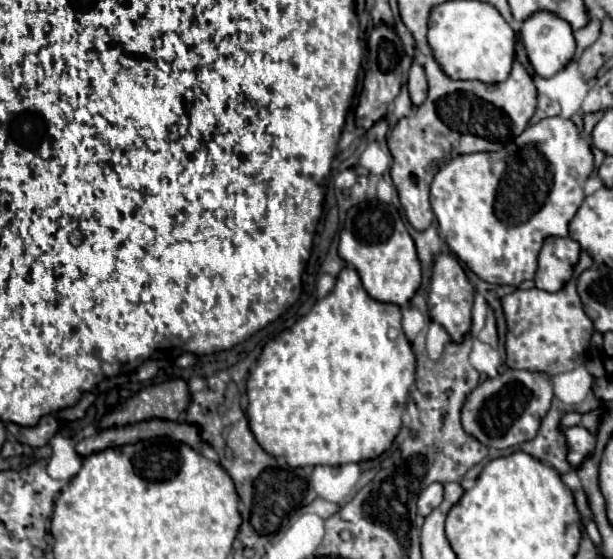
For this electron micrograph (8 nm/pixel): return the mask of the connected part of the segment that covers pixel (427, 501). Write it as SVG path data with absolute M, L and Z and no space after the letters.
M431 483L421 495L419 495L419 501L417 501L417 511L419 515L427 517L433 509L437 509L443 501L443 485L441 483Z

